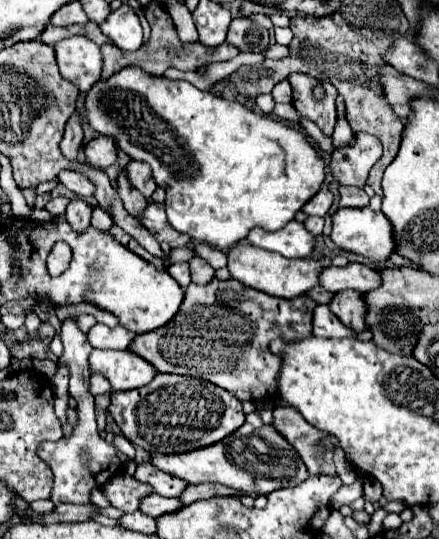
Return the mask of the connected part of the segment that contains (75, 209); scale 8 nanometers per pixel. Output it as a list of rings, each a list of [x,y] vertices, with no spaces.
[[[74,198],[70,202],[70,206],[66,208],[66,214],[64,214],[66,222],[72,226],[74,232],[84,232],[90,226],[90,216],[92,216],[92,208],[78,198]]]

